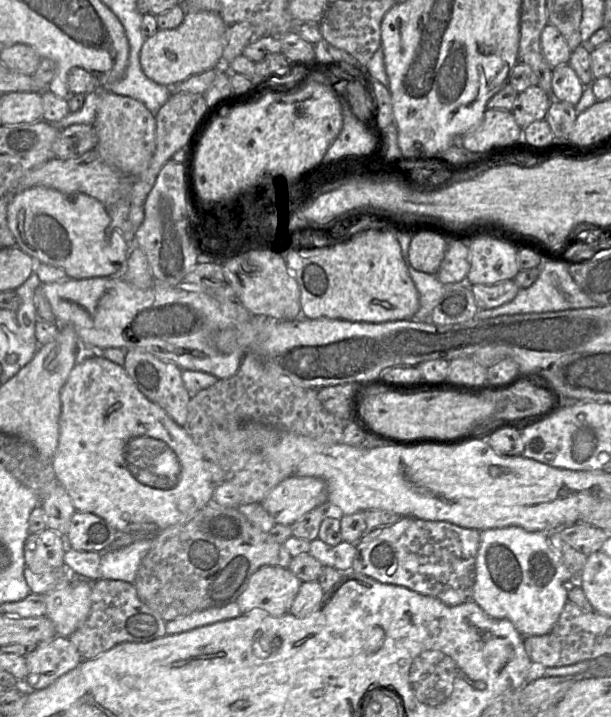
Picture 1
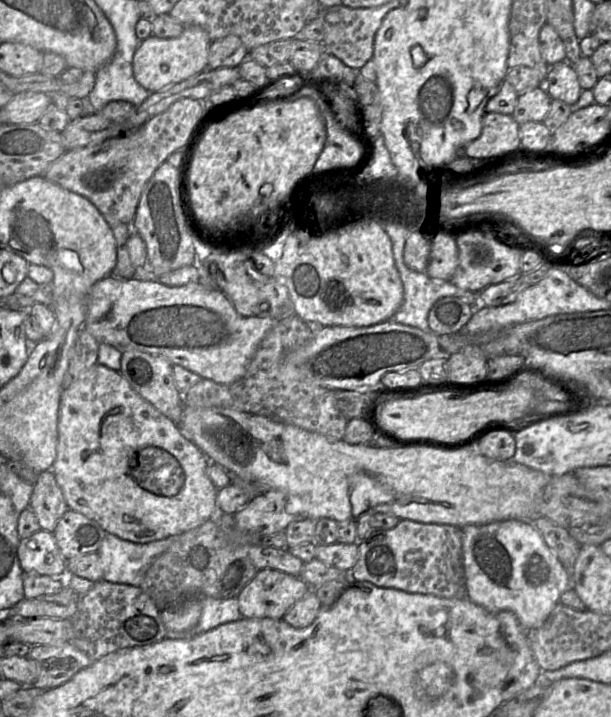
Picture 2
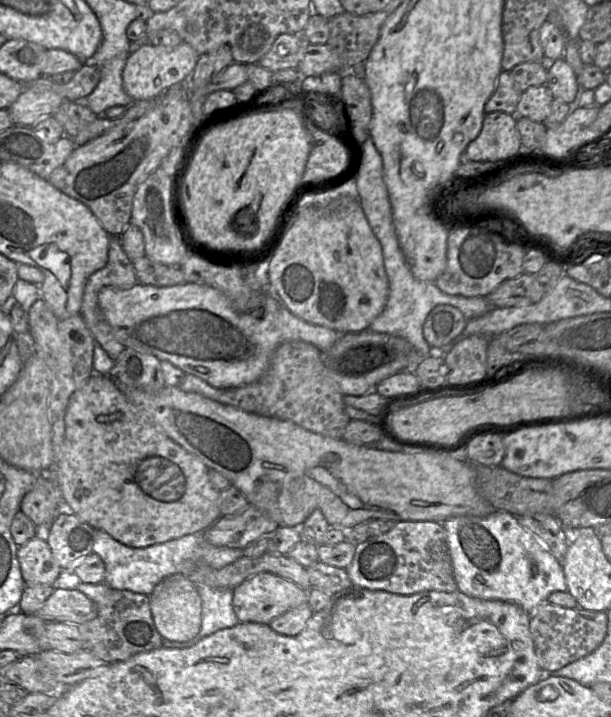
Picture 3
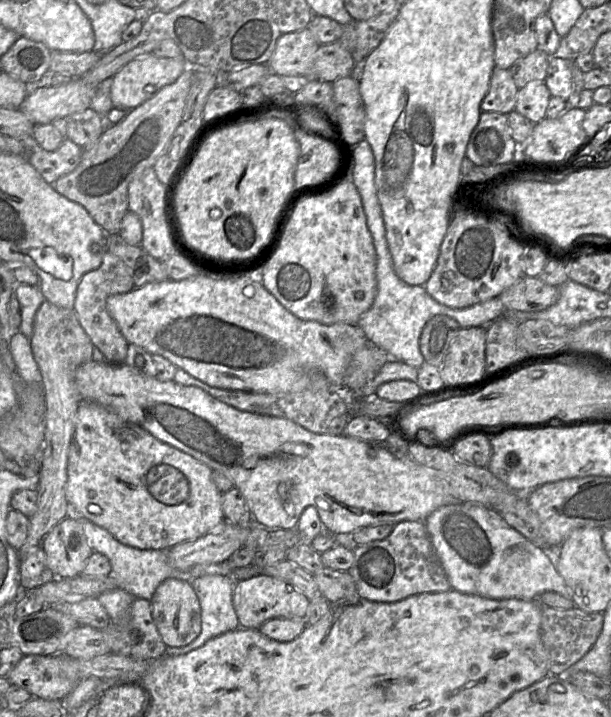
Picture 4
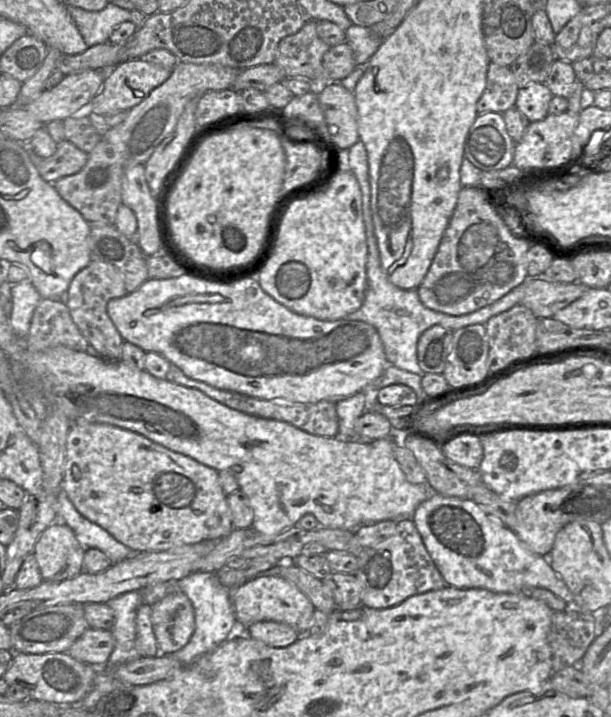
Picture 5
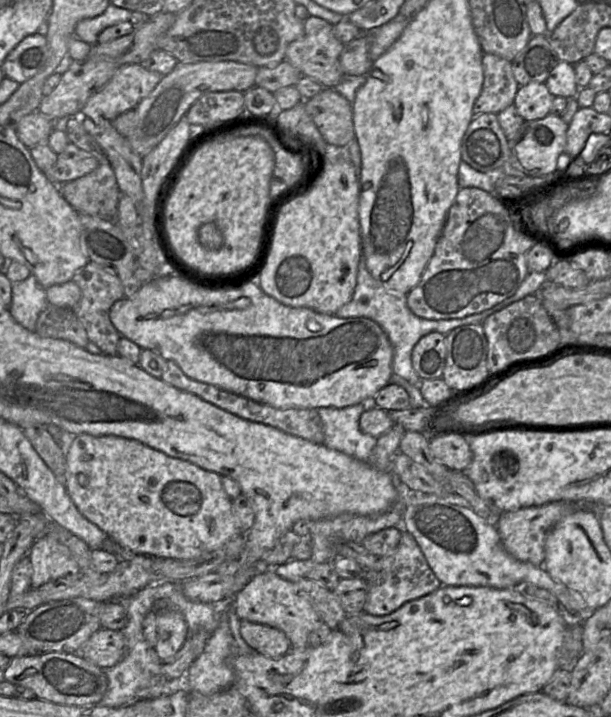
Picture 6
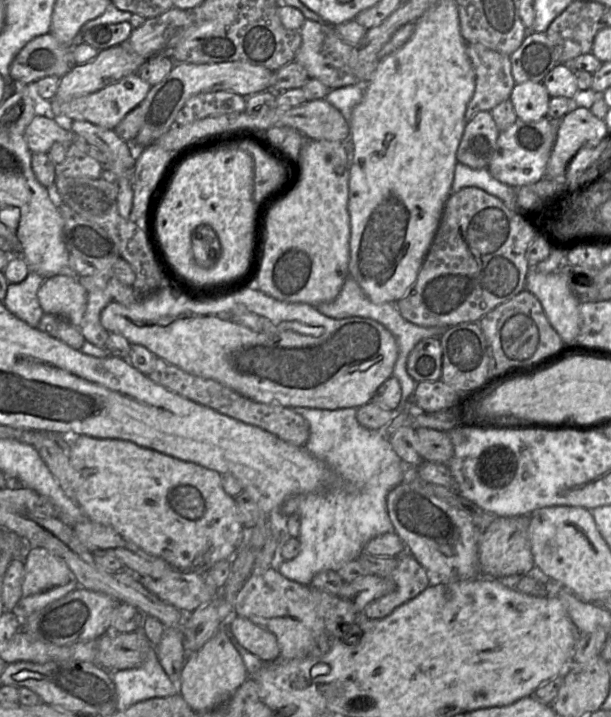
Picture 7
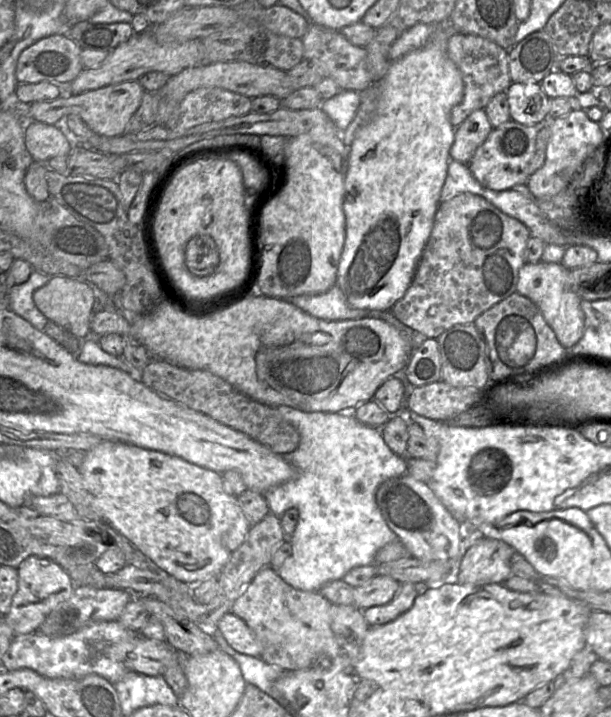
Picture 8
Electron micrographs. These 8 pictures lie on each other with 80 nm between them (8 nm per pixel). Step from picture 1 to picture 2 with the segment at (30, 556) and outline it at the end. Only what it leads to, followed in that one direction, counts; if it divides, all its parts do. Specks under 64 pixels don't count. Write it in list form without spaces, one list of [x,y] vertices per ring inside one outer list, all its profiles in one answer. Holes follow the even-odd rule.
[[[38,530],[20,539],[17,556],[24,573],[65,578],[66,559],[62,556],[52,532]]]

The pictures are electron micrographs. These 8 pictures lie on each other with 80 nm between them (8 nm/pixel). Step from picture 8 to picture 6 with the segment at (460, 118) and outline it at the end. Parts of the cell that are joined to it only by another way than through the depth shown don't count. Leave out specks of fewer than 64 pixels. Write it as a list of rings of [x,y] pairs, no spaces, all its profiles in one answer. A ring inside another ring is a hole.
[[[484,53],[483,86],[473,105],[473,115],[497,114],[514,104],[519,85],[512,72],[512,63],[500,56]]]

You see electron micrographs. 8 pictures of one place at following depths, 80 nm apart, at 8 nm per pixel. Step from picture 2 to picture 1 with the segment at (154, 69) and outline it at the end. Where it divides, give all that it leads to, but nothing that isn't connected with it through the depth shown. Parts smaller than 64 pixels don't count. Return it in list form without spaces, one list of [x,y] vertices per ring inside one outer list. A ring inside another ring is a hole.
[[[215,12],[185,13],[183,22],[177,28],[158,29],[155,34],[145,39],[139,55],[143,73],[157,84],[173,87],[190,76],[215,68],[226,45],[228,27]]]

